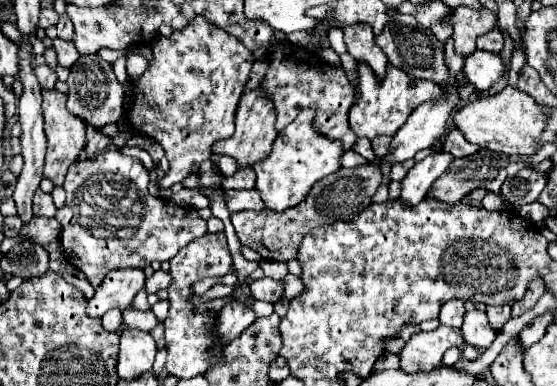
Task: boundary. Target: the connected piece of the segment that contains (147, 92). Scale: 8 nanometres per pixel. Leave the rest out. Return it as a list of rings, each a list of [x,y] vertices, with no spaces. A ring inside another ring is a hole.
[[[195,16],[187,26],[175,30],[171,36],[155,36],[153,40],[153,58],[149,68],[137,76],[127,78],[133,86],[133,100],[125,106],[127,120],[131,128],[153,138],[165,150],[165,158],[169,160],[169,170],[163,178],[159,178],[159,188],[167,190],[175,182],[183,182],[185,178],[199,172],[201,162],[211,160],[213,144],[217,140],[229,138],[233,134],[233,118],[237,112],[237,104],[245,92],[245,84],[253,66],[253,52],[241,44],[235,36],[227,34],[223,28],[205,20],[205,16]]]

